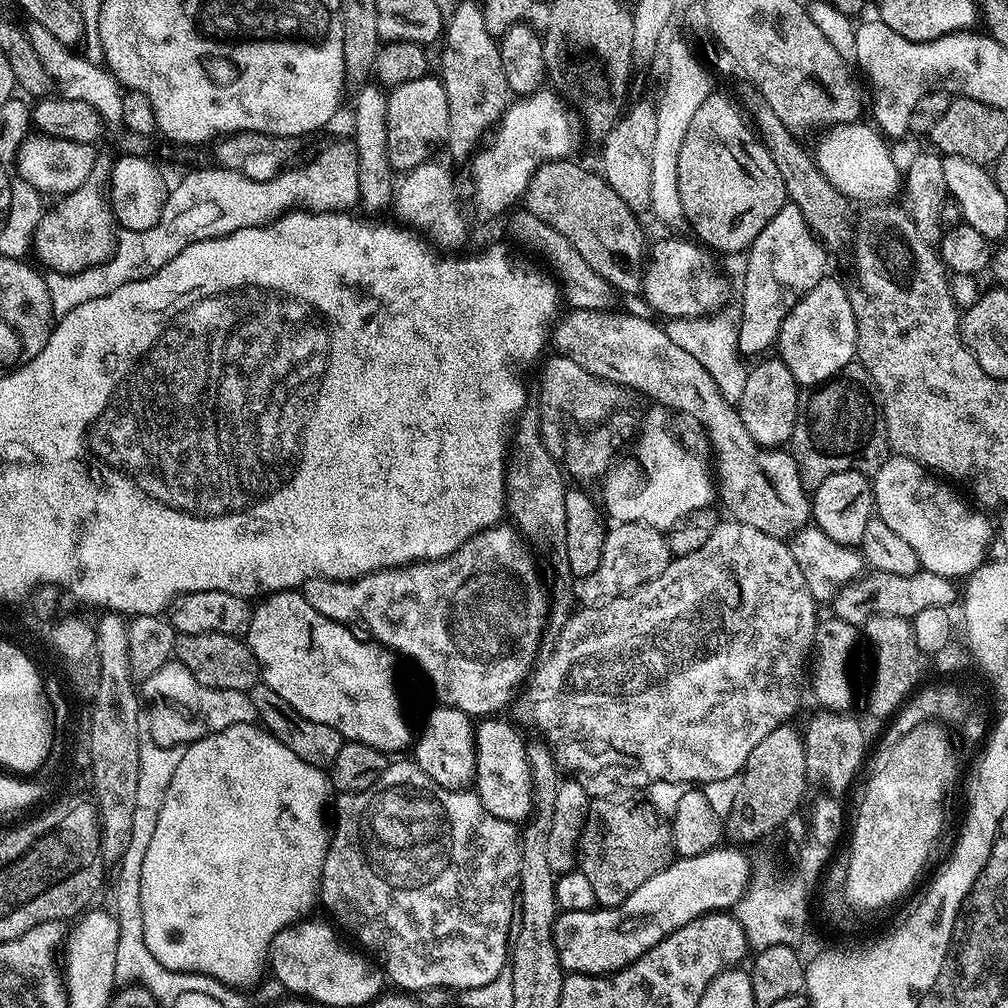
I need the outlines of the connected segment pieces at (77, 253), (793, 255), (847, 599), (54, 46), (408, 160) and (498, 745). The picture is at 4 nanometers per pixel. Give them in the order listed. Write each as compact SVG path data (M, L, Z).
M98 162L94 170L90 170L90 178L86 178L78 190L59 197L53 203L56 205L43 213L35 232L34 254L36 252L53 273L86 271L87 268L98 267L111 257L118 228L114 223L112 206L105 195L109 175L109 165Z
M785 203L784 208L778 210L778 214L770 218L770 222L766 222L766 230L762 230L758 238L754 238L751 248L746 252L748 265L744 268L744 285L740 288L740 320L738 319L736 329L736 347L741 357L748 358L756 355L759 357L764 354L759 352L764 352L771 344L773 347L777 343L786 314L790 314L790 310L794 310L794 306L801 298L810 290L814 290L814 286L818 286L820 280L825 279L827 272L824 271L828 268L827 255L829 256L829 253L816 239L806 218L802 218L802 210L798 210L796 204Z
M872 570L861 575L847 587L841 588L836 593L835 600L831 601L830 608L836 611L833 612L835 619L844 620L853 626L862 626L872 616L897 616L908 620L922 614L922 610L951 609L955 600L957 603L957 581L943 577L942 574L921 570L913 576L902 576Z
M32 24L27 29L27 33L42 66L46 66L46 72L52 78L55 91L63 99L86 102L86 106L94 106L94 110L98 110L98 114L104 119L105 125L123 125L122 85L119 80L110 78L107 67L90 62L88 57L83 54L75 56L72 53L75 51L69 45L58 42L58 38L54 38L54 34L50 34L50 30L46 30L42 26Z
M429 74L391 89L388 92L386 126L388 157L393 173L409 172L414 170L414 166L433 159L437 155L436 147L447 141L450 130L450 106L443 82Z
M484 718L475 725L476 745L476 774L474 777L474 791L482 806L494 814L494 818L520 822L532 811L532 783L530 782L530 766L526 762L525 737L516 733L516 728L504 718Z

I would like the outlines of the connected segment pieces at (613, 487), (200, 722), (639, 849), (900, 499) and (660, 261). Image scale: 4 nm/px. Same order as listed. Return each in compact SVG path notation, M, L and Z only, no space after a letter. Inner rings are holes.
M660 406L652 408L644 420L640 441L636 444L636 460L628 460L620 465L617 463L605 479L602 508L605 513L608 511L613 516L611 519L617 524L645 524L651 528L671 530L677 524L687 520L692 513L713 503L714 472L710 464L707 464L698 453L690 452L668 429L669 413Z
M175 658L162 666L158 674L150 674L142 681L142 700L146 705L147 735L163 749L187 746L218 730L226 730L226 726L256 724L258 720L249 693L202 686Z
M589 799L578 841L578 870L586 874L597 905L605 908L630 898L642 882L650 882L674 856L669 821L648 804L627 804L620 799Z
M889 455L872 480L875 515L902 542L910 545L914 554L932 556L932 560L952 560L952 572L961 572L964 578L971 576L975 568L989 559L988 547L994 540L994 524L983 511L967 508L950 489L929 469L917 460L905 456ZM976 511L976 512L975 512ZM984 515L984 516L983 516Z
M695 239L689 240L660 240L656 245L651 245L650 259L646 264L646 283L642 289L642 296L647 300L653 313L664 315L664 318L678 320L695 320L708 318L728 300L728 280L720 273L716 265L717 257L705 245Z

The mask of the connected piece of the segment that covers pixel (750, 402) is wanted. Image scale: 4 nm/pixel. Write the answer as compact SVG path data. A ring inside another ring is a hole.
M778 356L763 360L756 362L761 363L754 365L752 369L747 369L746 386L742 386L740 391L738 411L742 426L750 430L750 438L754 438L754 442L758 442L761 448L780 448L787 445L794 434L802 388Z

